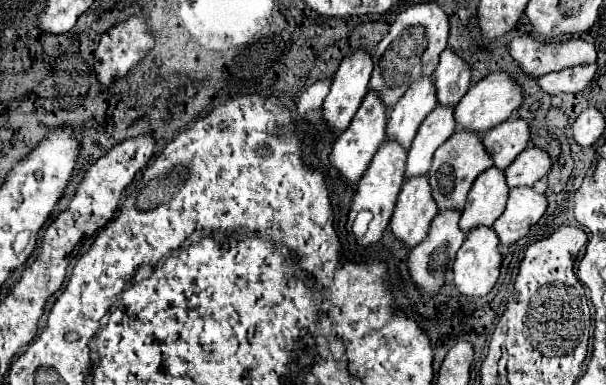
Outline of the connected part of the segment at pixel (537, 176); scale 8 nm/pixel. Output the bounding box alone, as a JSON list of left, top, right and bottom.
[505,146,551,188]

